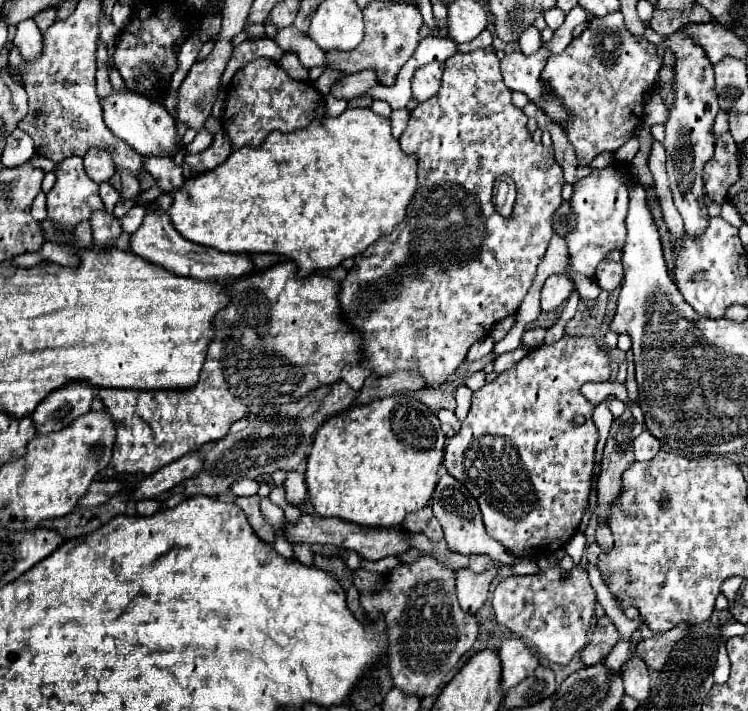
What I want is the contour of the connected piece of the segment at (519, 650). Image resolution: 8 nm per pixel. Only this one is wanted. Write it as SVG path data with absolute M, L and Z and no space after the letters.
M508 639L498 649L502 661L502 677L500 687L502 695L506 695L512 687L524 681L538 667L538 659L530 653L530 649L520 639Z

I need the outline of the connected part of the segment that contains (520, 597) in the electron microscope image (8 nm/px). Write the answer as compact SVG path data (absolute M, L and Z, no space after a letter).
M574 565L568 573L550 567L534 575L506 577L496 585L492 597L496 621L524 639L540 657L558 665L568 665L584 649L596 603L596 591L580 565Z

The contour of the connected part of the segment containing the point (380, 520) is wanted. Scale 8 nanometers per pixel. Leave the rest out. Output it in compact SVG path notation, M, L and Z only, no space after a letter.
M402 393L368 405L352 405L330 417L318 431L306 465L308 499L320 517L338 517L364 527L396 527L406 515L420 511L430 501L444 459L446 435L432 409Z

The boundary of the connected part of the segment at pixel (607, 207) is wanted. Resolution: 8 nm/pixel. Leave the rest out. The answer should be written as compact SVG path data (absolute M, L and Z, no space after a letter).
M608 165L604 169L594 169L588 177L580 179L574 183L574 193L570 199L572 213L576 215L576 225L574 231L568 233L566 245L568 245L568 271L574 275L584 275L584 277L594 277L596 267L606 255L614 249L624 247L624 219L628 215L628 203L630 203L630 191L628 183L622 179L622 171L614 165Z

